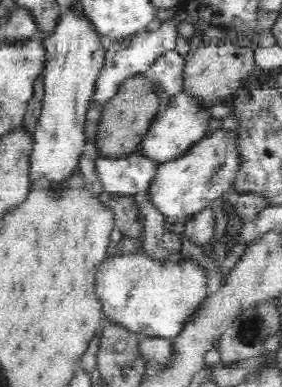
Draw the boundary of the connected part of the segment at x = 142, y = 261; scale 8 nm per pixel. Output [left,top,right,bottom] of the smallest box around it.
[94,252,207,339]

